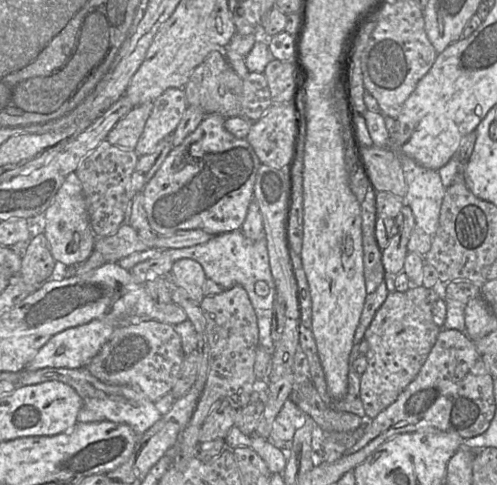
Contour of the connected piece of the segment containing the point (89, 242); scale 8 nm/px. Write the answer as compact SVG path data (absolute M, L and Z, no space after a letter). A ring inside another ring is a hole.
M74 172L66 177L43 216L43 234L59 268L80 265L91 256L97 237L90 226L82 184Z

